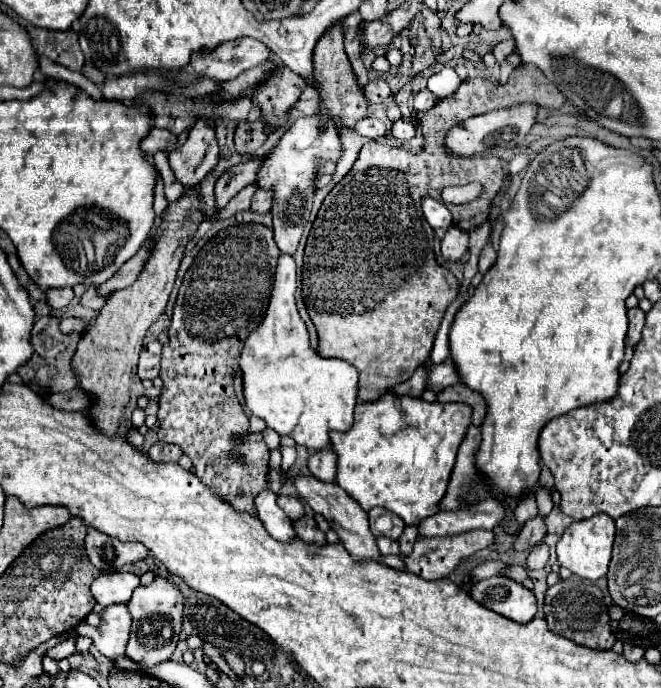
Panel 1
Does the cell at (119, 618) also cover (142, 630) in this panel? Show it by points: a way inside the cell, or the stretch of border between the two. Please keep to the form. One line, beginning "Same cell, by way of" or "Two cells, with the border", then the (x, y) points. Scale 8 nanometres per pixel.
Two cells, with the border (127, 605), (127, 608), (131, 613), (132, 628), (129, 643), (126, 647), (126, 657), (128, 657), (128, 659), (132, 659), (132, 661), (136, 663)

